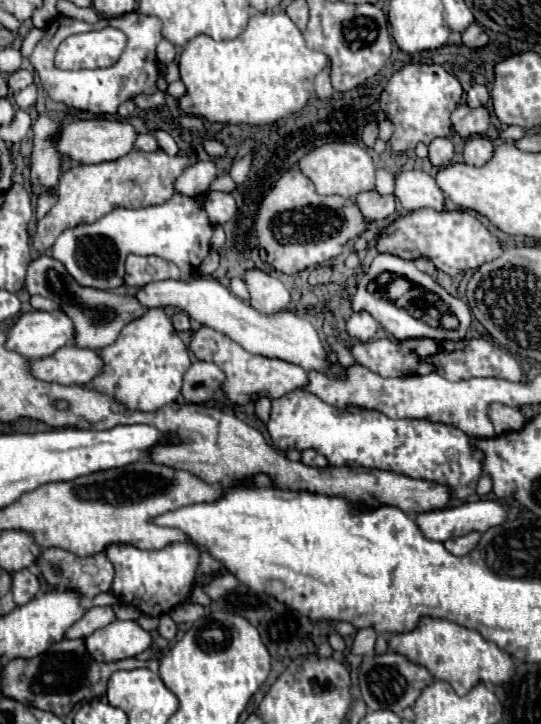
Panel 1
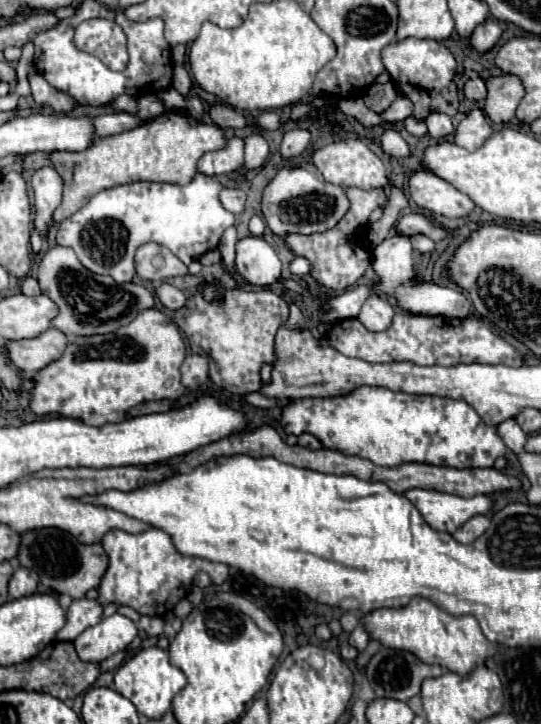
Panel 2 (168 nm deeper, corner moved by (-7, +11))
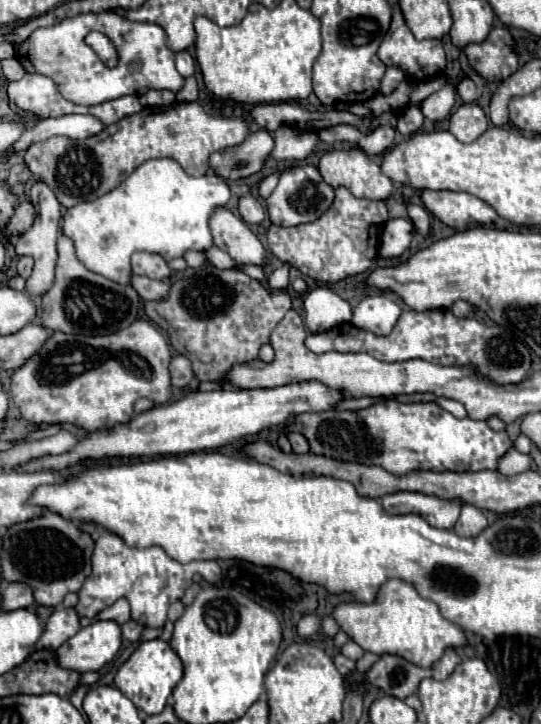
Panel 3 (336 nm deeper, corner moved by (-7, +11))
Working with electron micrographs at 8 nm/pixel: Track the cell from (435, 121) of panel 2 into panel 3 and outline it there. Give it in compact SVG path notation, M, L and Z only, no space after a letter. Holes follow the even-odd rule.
M445 85L441 91L429 95L423 105L421 105L421 111L427 119L431 121L441 121L449 115L451 107L455 103L455 89L451 85Z

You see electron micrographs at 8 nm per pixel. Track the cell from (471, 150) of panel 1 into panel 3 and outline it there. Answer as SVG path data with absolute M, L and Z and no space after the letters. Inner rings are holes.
M477 103L461 105L449 117L449 131L463 143L475 141L487 129L487 117Z

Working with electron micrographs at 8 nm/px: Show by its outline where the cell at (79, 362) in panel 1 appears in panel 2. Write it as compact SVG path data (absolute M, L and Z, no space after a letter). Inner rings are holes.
M51 327L43 335L35 339L21 339L21 341L9 341L7 353L11 363L21 369L27 375L39 373L45 369L45 365L57 361L61 353L65 353L65 345L69 345L69 339L59 329Z

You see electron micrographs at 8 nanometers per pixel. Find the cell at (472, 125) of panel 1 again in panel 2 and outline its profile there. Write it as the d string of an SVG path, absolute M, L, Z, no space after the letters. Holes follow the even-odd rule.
M513 75L491 77L487 81L487 97L485 97L485 115L493 123L507 123L523 97L523 85Z

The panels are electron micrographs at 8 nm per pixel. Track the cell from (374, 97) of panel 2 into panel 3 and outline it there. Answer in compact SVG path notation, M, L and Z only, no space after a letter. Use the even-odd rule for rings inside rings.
M389 67L385 71L383 81L381 81L381 91L379 93L391 93L403 79L405 79L405 73L403 73L401 67Z

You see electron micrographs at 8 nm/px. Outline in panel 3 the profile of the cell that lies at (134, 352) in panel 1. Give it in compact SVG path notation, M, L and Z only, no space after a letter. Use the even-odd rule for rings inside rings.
M135 321L129 327L111 335L67 335L55 331L45 345L11 375L11 399L21 411L21 415L31 423L71 423L93 433L103 427L113 427L119 423L129 423L133 417L133 405L137 399L147 397L161 405L171 397L169 379L171 351L165 335L151 321Z

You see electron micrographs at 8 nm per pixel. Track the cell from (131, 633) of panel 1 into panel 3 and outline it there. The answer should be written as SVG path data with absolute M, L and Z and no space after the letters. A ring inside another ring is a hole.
M97 621L75 633L61 649L57 649L57 661L63 669L77 673L99 671L109 663L121 647L121 629L115 621Z

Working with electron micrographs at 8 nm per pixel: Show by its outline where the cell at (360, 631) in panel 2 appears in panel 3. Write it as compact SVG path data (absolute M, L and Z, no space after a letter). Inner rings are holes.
M347 641L343 647L341 647L341 653L345 655L345 657L349 657L349 659L353 659L353 661L357 661L357 659L361 659L363 657L363 649L355 643L355 641Z

